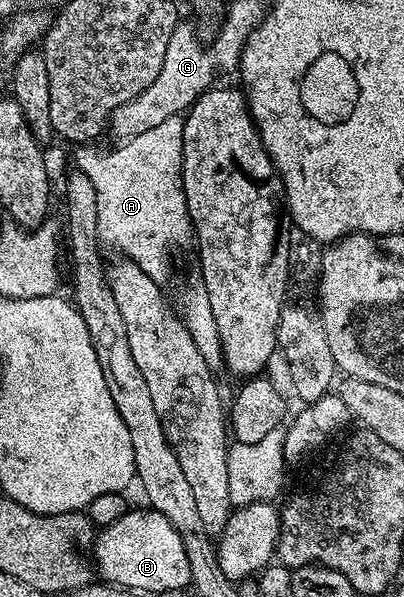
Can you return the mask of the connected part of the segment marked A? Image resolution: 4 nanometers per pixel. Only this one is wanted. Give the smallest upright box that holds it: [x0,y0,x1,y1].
[84,115,192,284]

